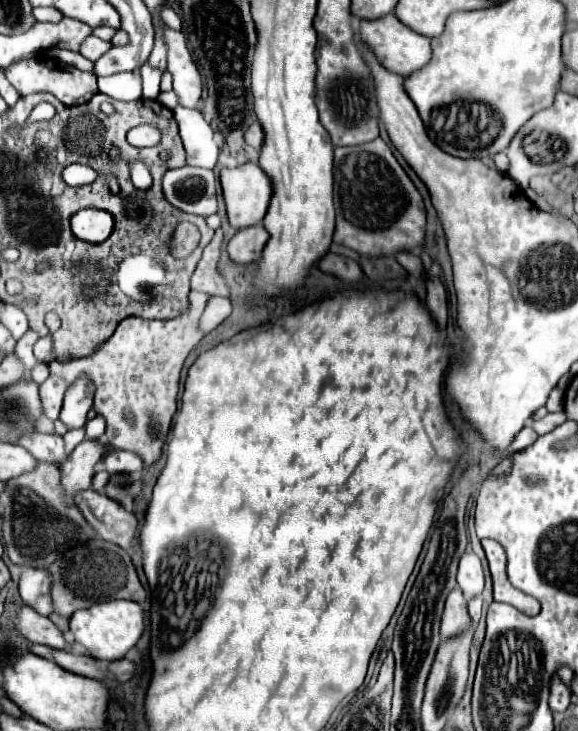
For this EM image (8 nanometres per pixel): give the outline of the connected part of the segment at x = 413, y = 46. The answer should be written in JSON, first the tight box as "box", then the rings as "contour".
{"box":[359,13,431,77],"contour":[[[393,13],[385,15],[381,19],[373,19],[373,21],[361,21],[359,23],[359,37],[361,37],[363,47],[367,47],[371,53],[375,53],[377,61],[381,65],[385,65],[387,71],[401,75],[401,77],[407,77],[413,71],[425,67],[431,59],[431,39],[405,27]]]}

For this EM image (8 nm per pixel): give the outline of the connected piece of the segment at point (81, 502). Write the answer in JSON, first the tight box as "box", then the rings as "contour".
{"box":[75,489,137,551],"contour":[[[85,489],[77,493],[75,505],[81,509],[85,519],[93,525],[93,529],[105,541],[113,541],[125,551],[131,549],[133,535],[137,533],[137,517],[125,511],[117,501],[97,493],[93,489]]]}

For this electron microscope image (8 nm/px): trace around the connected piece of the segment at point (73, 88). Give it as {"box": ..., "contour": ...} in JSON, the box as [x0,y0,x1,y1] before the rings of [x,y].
{"box":[5,59,99,105],"contour":[[[25,59],[25,61],[17,61],[17,63],[13,63],[11,67],[5,69],[5,75],[7,75],[9,83],[21,95],[27,95],[27,93],[33,93],[33,91],[47,91],[47,93],[53,93],[65,105],[87,103],[99,91],[95,75],[79,71],[73,65],[65,65],[65,63],[55,61],[55,59]]]}

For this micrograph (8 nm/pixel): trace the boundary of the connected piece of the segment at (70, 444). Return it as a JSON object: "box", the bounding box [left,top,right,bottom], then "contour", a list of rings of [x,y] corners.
{"box":[63,427,85,455],"contour":[[[81,427],[81,429],[71,429],[71,431],[67,431],[67,433],[63,435],[63,439],[65,439],[67,455],[69,455],[69,453],[75,449],[75,445],[85,439],[85,429],[83,429],[83,427]]]}

